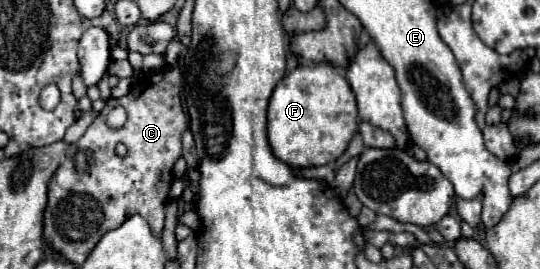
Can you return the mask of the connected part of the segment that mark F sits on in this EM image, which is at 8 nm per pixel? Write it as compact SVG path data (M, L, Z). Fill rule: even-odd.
M332 63L300 65L276 85L268 107L268 139L278 159L292 167L334 163L358 131L356 99L346 77Z

